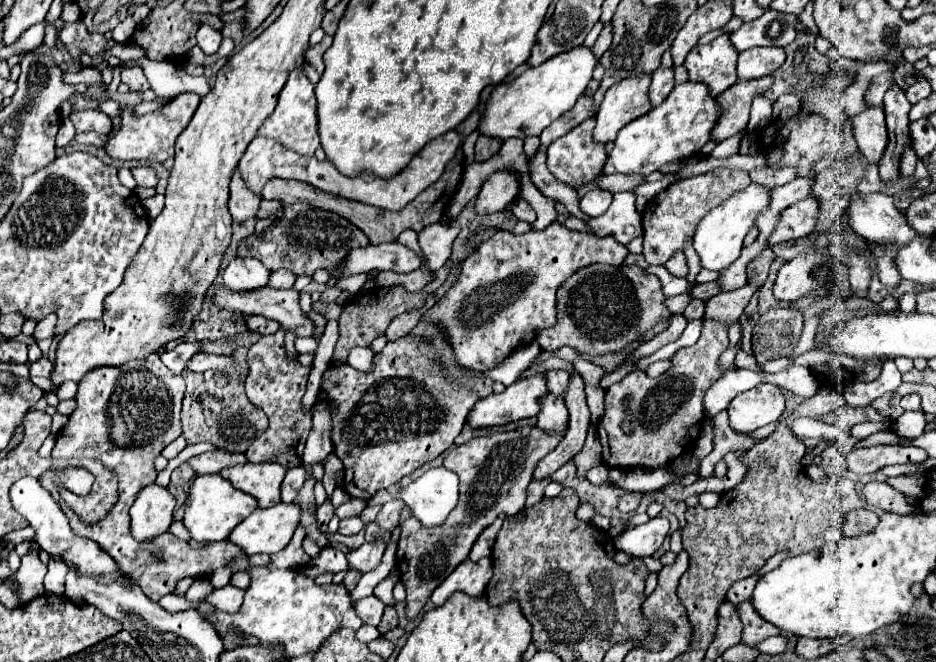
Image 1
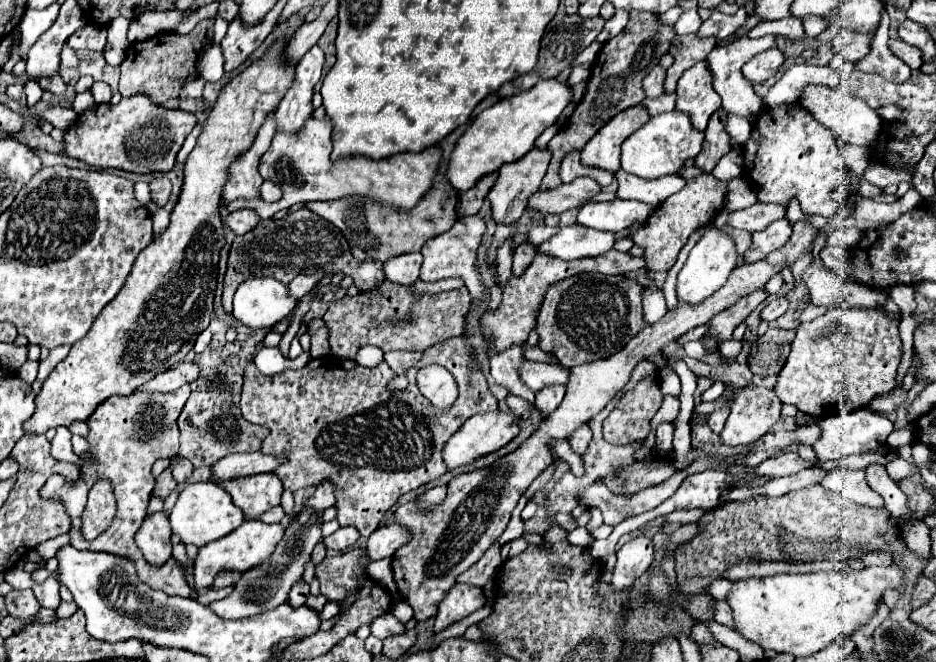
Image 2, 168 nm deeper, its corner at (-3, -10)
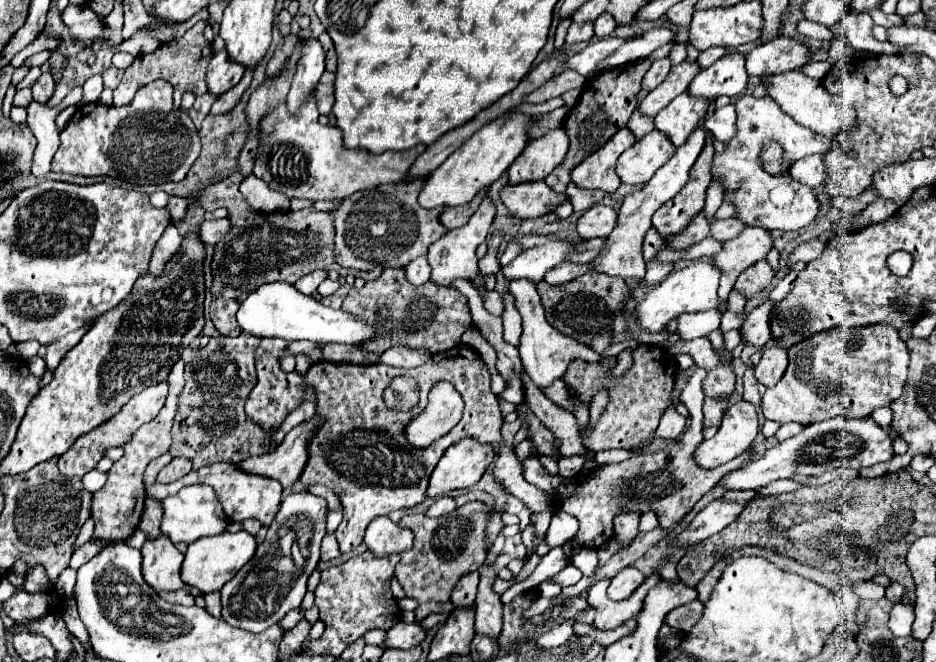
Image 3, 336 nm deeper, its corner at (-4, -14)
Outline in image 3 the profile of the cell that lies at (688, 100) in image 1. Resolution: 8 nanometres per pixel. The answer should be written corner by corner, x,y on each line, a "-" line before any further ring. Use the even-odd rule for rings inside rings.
652,130
618,158
616,174
624,184
646,184
654,176
654,170
670,160
674,150
662,132

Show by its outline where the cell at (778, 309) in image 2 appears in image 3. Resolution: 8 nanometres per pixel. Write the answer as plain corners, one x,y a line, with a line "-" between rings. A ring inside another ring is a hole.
764,302
746,316
746,320
740,328
740,334
746,344
758,346
758,348
766,346
766,342
770,340
770,312
772,312
772,308
774,308
774,302

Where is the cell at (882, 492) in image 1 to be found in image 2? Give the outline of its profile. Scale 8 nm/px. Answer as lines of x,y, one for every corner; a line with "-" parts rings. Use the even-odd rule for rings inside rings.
835,468
819,484
843,494
849,500
855,500
857,504
871,506
871,508
885,508
883,496
879,496
875,490
869,488
864,470
853,471

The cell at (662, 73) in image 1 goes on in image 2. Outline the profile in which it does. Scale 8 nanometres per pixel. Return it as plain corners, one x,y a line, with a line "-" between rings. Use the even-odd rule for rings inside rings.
655,66
647,78
643,80
643,88
647,98
659,98
665,94
665,68
663,66

